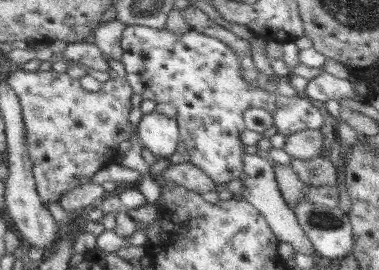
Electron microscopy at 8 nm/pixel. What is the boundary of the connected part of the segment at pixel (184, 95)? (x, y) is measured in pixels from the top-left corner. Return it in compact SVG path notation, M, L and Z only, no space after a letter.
M126 25L122 33L121 62L126 69L124 79L133 91L145 102L154 104L170 104L176 108L179 140L184 142L190 162L203 170L216 184L226 184L243 174L242 158L244 158L244 143L242 133L245 131L243 115L247 108L262 108L274 113L277 93L251 88L241 76L240 64L236 54L221 40L208 36L203 32L190 29L184 34L175 34L167 29L155 29L142 25Z

